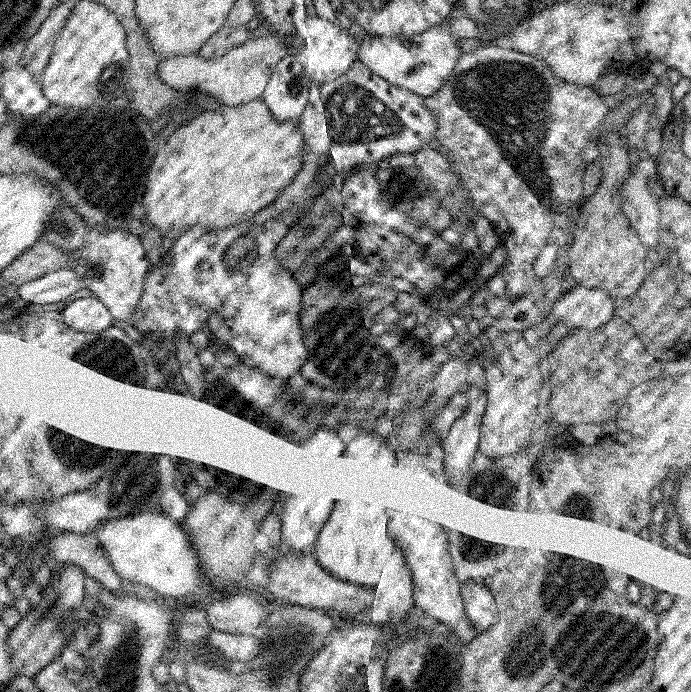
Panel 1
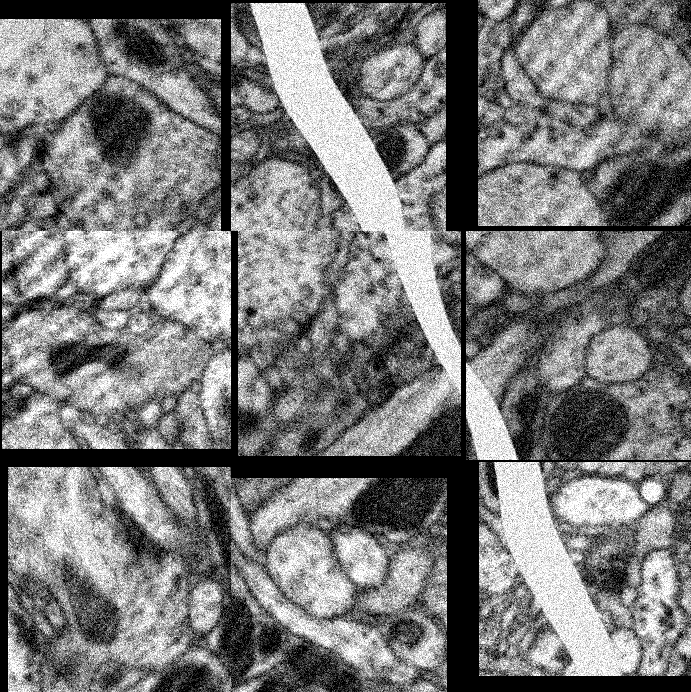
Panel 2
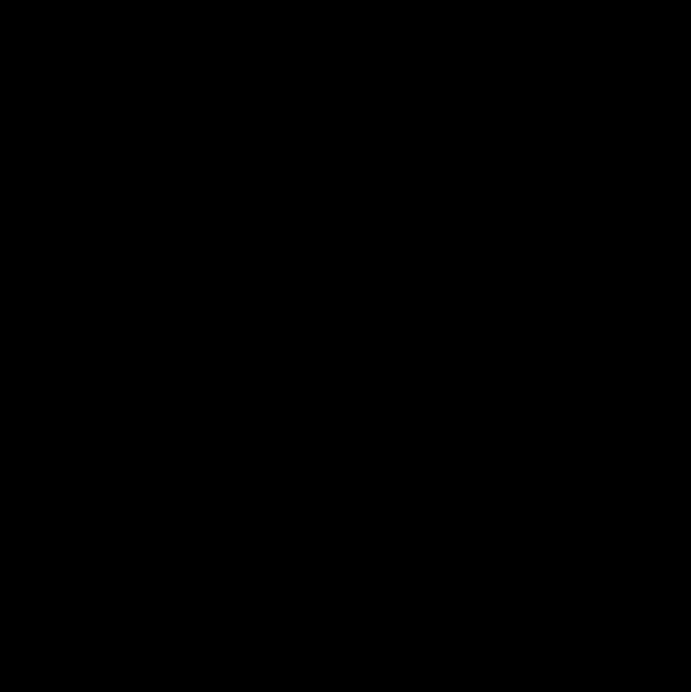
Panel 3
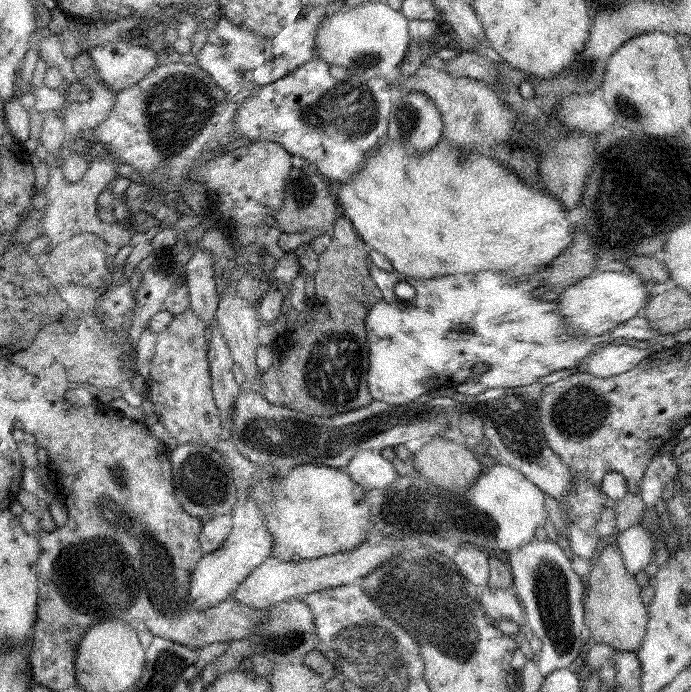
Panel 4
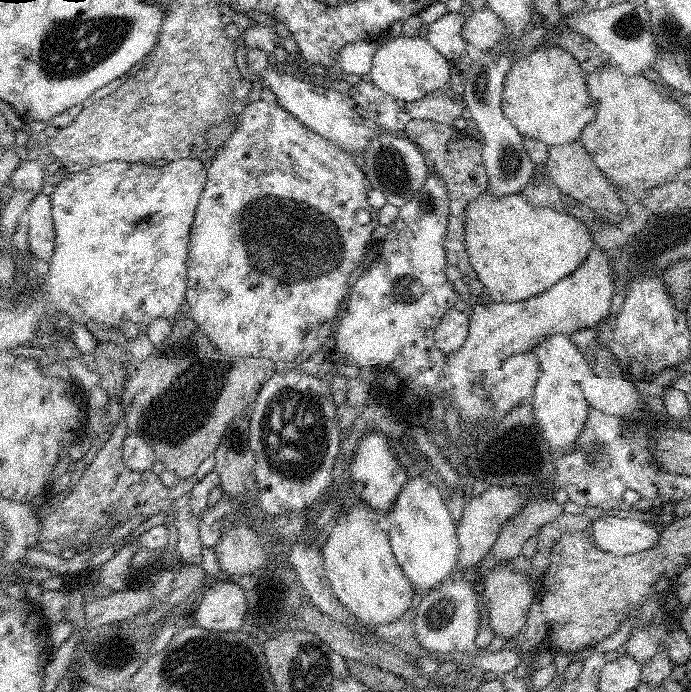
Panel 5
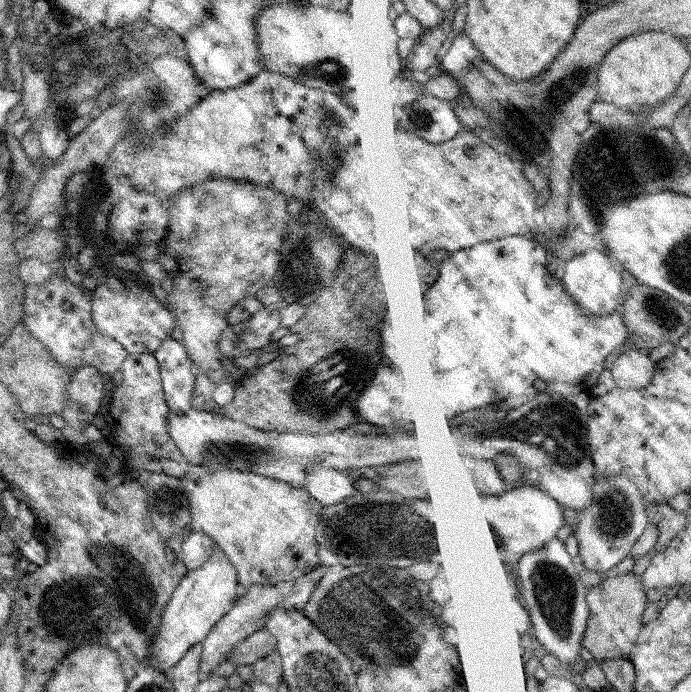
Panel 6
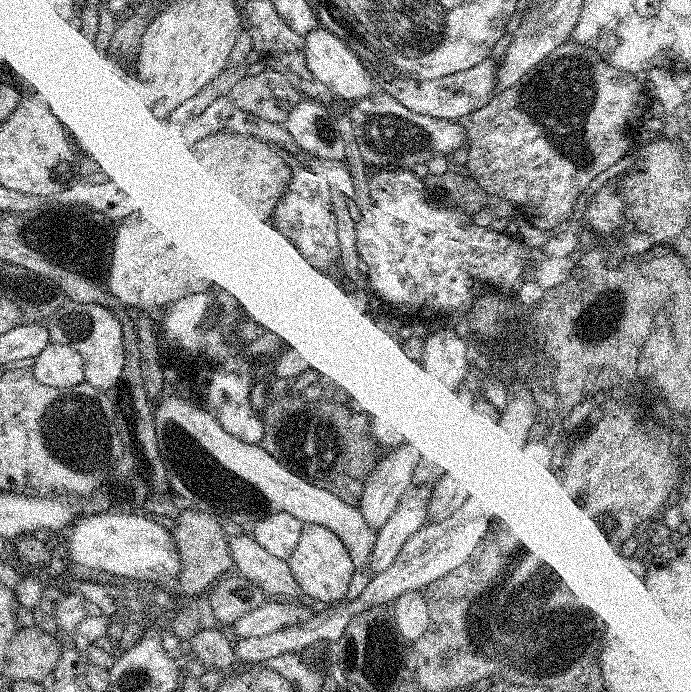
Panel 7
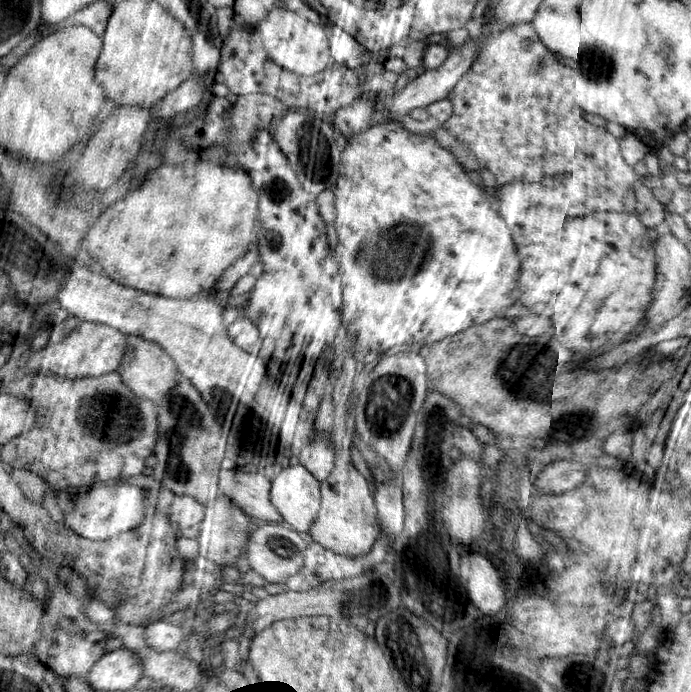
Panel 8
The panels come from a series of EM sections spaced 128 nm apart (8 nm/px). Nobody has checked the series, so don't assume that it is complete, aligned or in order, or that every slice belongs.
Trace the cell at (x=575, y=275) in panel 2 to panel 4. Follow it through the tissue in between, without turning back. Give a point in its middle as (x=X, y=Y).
(x=427, y=221)

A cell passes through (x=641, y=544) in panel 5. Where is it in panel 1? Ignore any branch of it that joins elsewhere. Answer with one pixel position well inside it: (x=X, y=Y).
(x=152, y=551)

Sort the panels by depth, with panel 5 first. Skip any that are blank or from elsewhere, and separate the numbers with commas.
5, 8, 2, 7, 1, 4, 6

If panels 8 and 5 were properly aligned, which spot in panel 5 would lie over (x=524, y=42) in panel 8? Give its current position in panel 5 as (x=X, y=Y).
(x=166, y=46)

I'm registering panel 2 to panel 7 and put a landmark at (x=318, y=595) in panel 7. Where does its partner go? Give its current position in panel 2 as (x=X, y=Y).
(x=317, y=607)

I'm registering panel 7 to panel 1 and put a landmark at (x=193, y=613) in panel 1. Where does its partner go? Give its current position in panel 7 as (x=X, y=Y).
(x=195, y=595)

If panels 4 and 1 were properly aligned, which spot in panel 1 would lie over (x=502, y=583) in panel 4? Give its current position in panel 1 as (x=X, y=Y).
(x=198, y=628)

